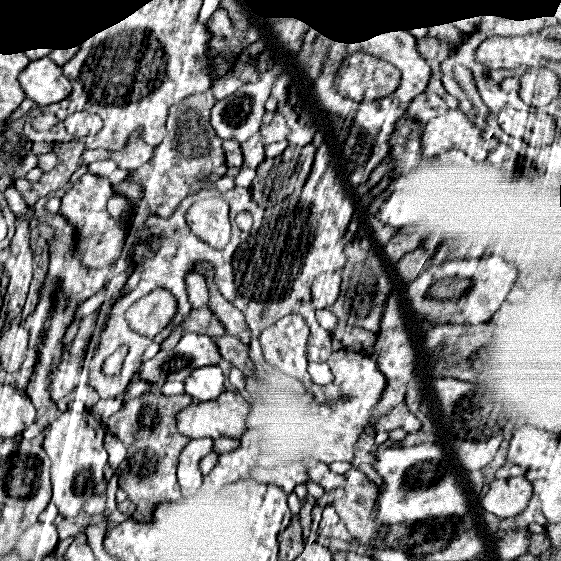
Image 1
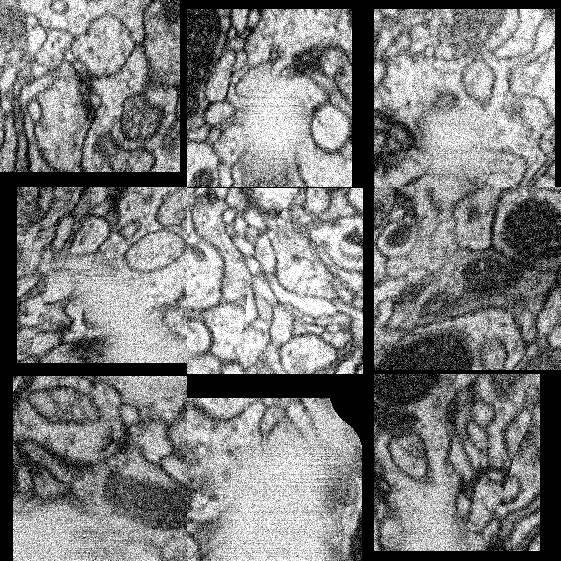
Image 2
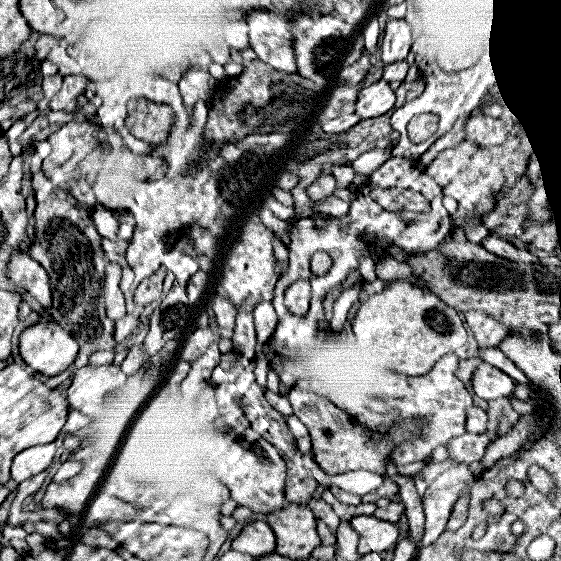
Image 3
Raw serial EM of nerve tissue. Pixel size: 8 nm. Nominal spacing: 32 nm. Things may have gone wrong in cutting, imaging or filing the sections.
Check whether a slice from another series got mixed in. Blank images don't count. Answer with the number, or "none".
none

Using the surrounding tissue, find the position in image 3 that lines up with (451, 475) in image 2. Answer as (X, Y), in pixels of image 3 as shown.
(264, 233)

